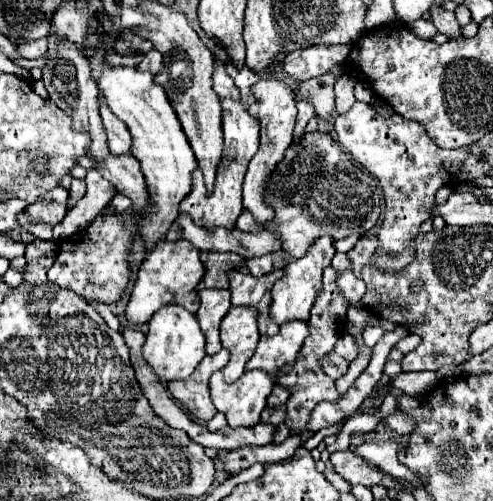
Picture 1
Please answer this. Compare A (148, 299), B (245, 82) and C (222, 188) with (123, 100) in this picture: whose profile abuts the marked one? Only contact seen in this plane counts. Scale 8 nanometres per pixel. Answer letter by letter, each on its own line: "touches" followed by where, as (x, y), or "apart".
A: touches (154, 243)
B: apart
C: touches (188, 191)

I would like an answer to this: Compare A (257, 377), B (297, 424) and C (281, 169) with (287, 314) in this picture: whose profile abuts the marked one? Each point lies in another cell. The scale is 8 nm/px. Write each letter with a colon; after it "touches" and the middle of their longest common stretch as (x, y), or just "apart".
A: apart
B: touches (319, 292)
C: touches (311, 244)

